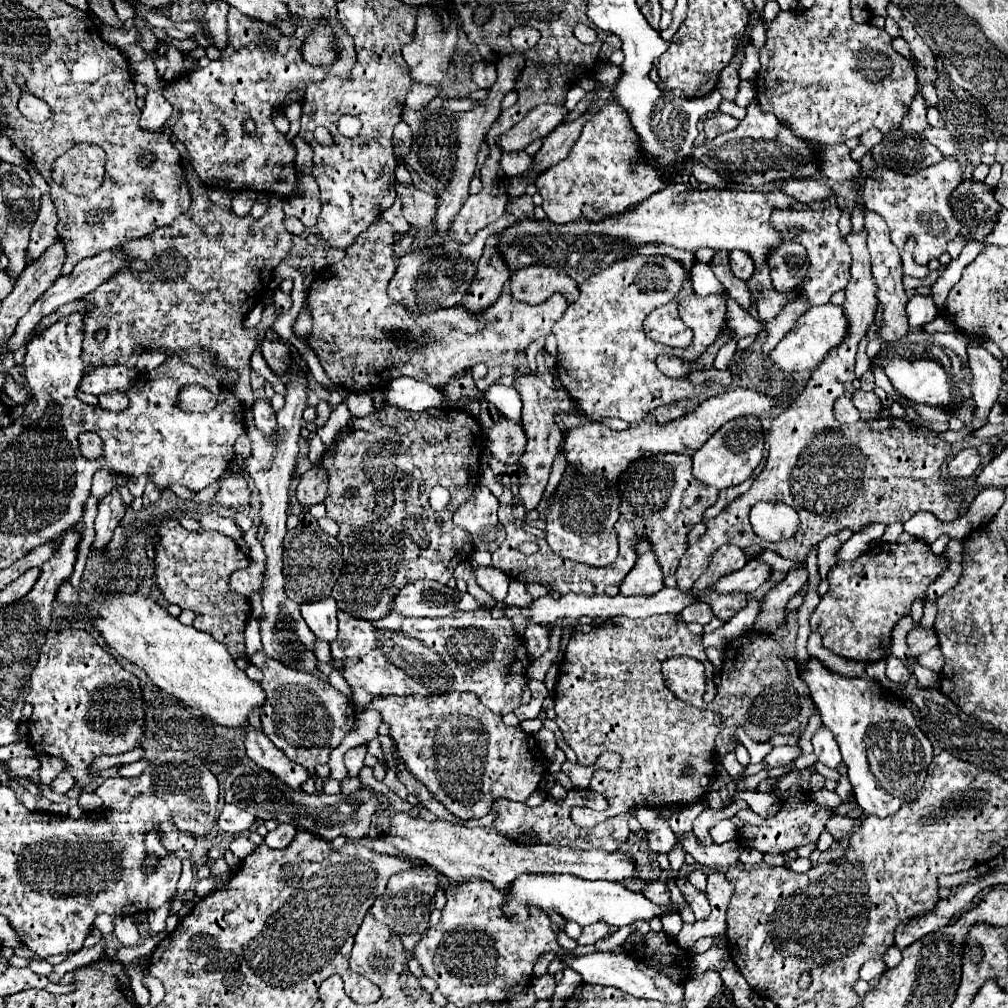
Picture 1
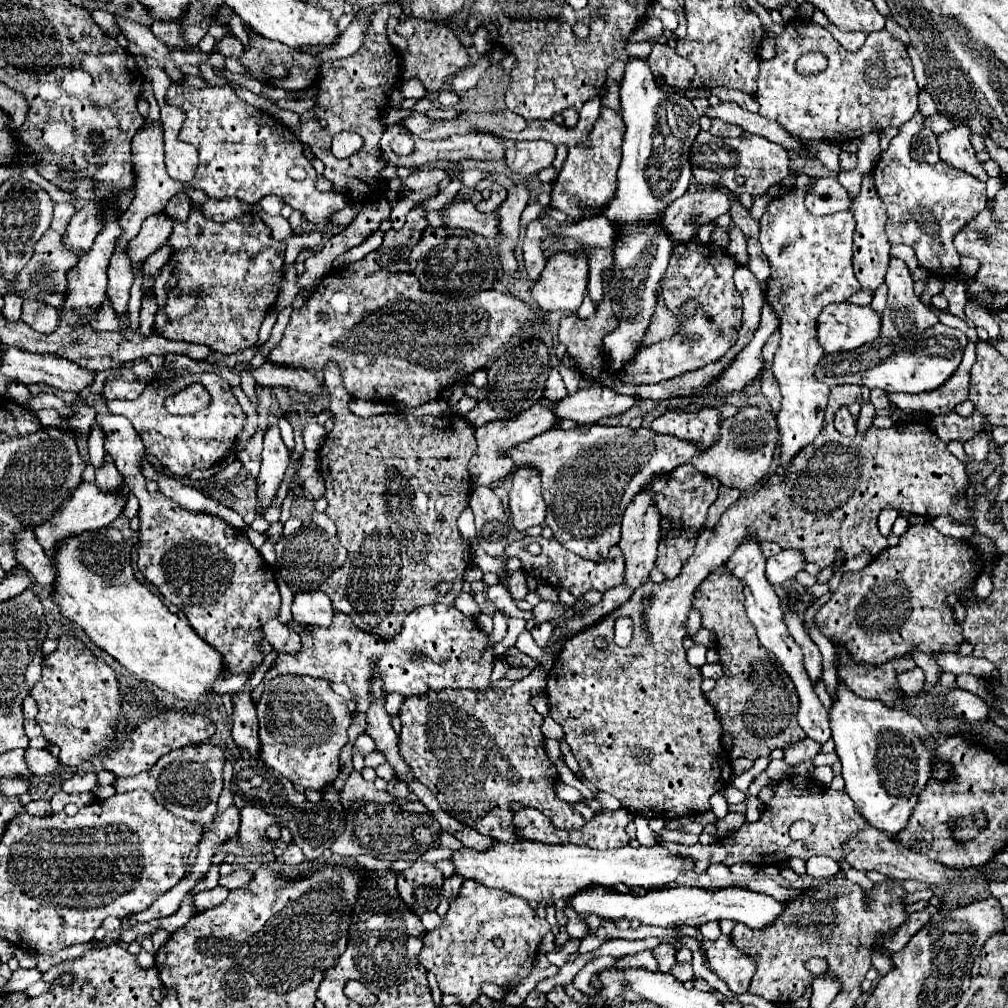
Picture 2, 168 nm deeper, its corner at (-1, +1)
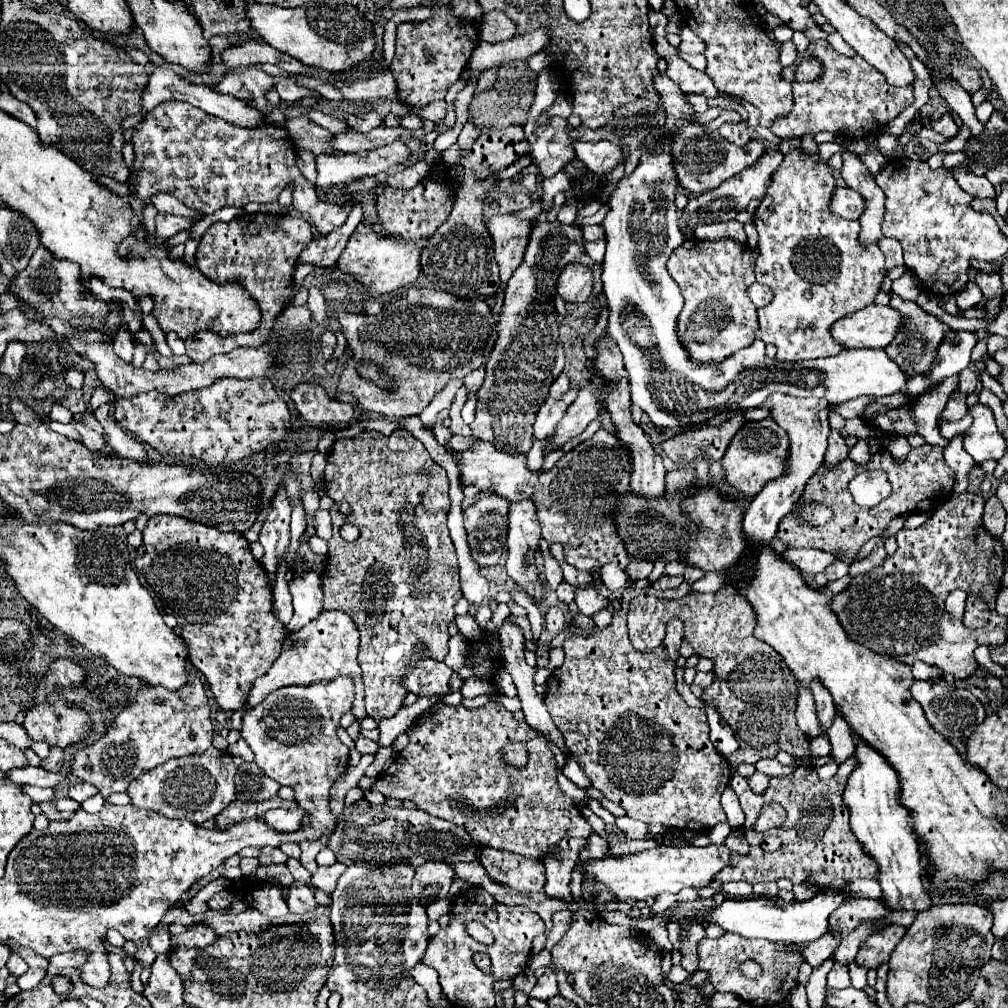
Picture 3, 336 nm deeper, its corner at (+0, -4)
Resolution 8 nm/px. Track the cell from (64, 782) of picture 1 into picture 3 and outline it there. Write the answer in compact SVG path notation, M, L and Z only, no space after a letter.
M85 781L75 783L75 785L71 785L71 787L69 787L69 797L71 797L71 799L75 799L77 803L83 803L85 799L93 797L95 793L97 793L97 787L95 787L95 785L91 785L91 783L85 783Z

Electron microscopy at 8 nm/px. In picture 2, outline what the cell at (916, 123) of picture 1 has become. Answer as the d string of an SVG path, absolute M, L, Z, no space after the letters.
M914 114L900 126L898 136L890 142L888 150L882 152L882 158L874 168L876 190L888 208L886 234L892 246L912 246L920 266L930 270L930 274L940 278L958 276L960 254L954 246L954 236L986 208L986 182L970 178L970 174L966 176L962 170L952 170L941 160L936 164L920 164L911 158L908 138L922 128L922 114Z

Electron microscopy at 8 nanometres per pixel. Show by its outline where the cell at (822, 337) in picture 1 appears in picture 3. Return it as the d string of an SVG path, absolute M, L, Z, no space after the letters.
M869 305L835 321L829 333L843 349L885 349L901 325L903 317L895 309Z

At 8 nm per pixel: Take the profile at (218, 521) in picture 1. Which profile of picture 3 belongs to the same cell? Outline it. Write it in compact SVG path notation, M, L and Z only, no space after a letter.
M103 405L101 409L95 411L97 421L101 423L105 437L107 437L107 445L113 449L113 455L119 459L133 459L133 461L149 461L143 445L139 441L135 441L131 435L127 435L113 417L109 417L109 407Z

